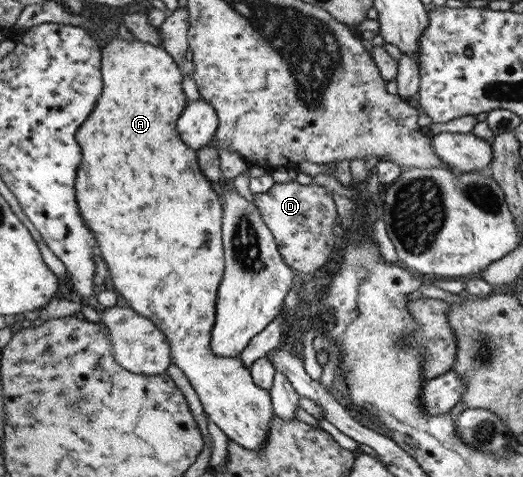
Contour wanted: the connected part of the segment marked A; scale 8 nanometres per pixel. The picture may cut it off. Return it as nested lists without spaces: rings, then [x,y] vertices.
[[[119,36],[111,38],[100,49],[99,69],[102,79],[101,93],[99,93],[99,97],[95,100],[95,106],[93,106],[91,114],[88,115],[87,119],[83,121],[83,124],[75,133],[75,142],[79,144],[81,150],[81,162],[75,171],[74,196],[83,224],[87,225],[87,228],[91,230],[98,249],[97,254],[106,265],[107,286],[115,289],[128,302],[129,307],[136,314],[150,319],[152,325],[163,333],[168,342],[172,365],[179,368],[188,379],[208,420],[217,425],[227,438],[241,447],[253,451],[261,450],[266,440],[271,416],[274,414],[268,391],[257,387],[252,382],[249,371],[243,367],[239,356],[219,357],[211,353],[210,331],[214,324],[216,291],[224,270],[220,218],[222,204],[219,202],[215,192],[213,192],[215,185],[211,185],[210,181],[207,181],[207,178],[201,175],[197,161],[195,161],[196,153],[193,153],[191,149],[187,149],[187,145],[179,139],[179,135],[175,131],[179,114],[185,108],[187,101],[181,89],[182,75],[180,69],[174,62],[174,59],[166,52],[165,48],[157,48],[143,42],[141,39],[133,39],[131,41],[122,40]]]

